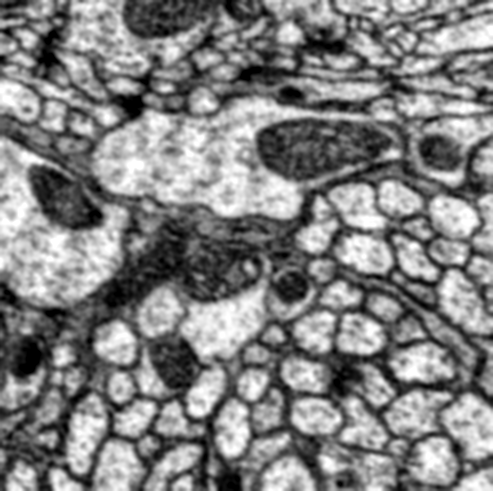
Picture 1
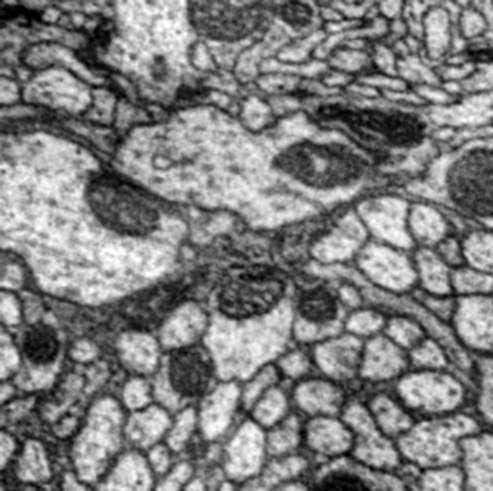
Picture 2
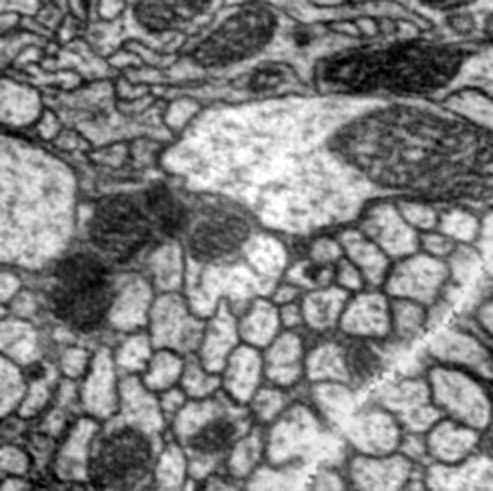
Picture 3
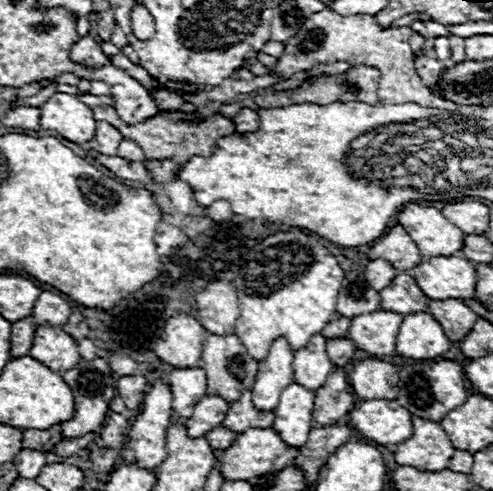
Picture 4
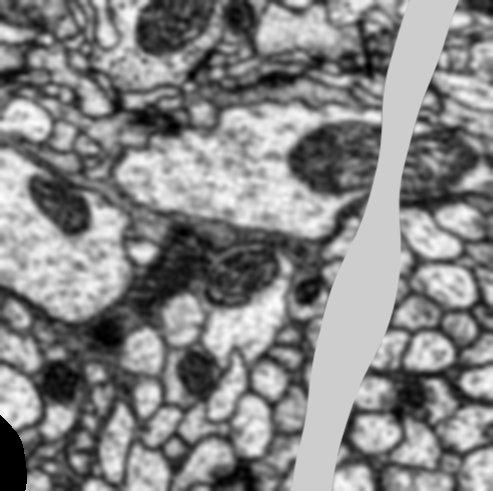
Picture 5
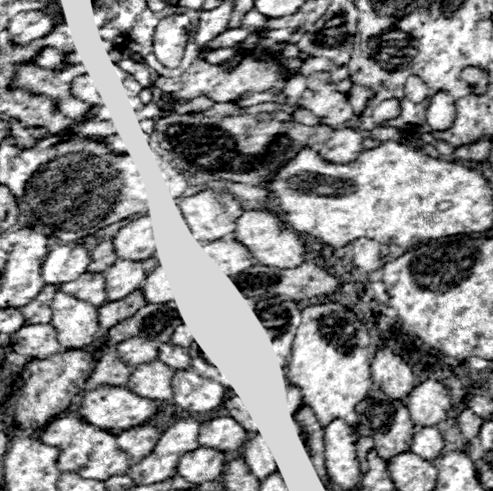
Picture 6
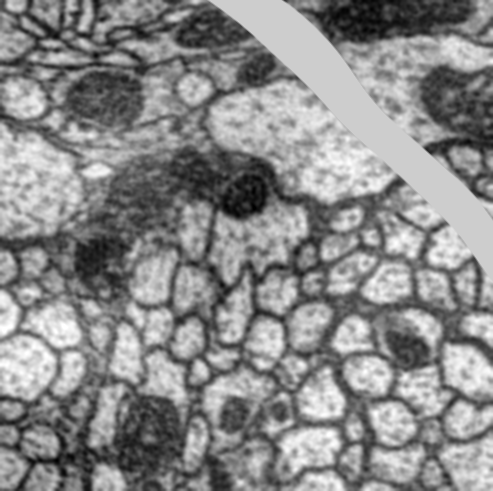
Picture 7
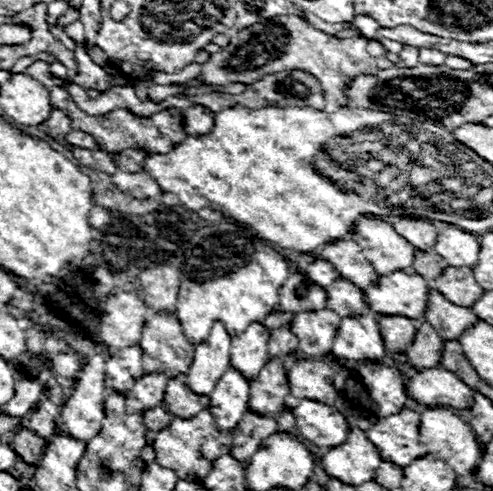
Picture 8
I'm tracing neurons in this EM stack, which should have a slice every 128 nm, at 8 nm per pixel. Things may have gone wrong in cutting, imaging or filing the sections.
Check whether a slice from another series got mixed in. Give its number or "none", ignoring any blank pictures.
none

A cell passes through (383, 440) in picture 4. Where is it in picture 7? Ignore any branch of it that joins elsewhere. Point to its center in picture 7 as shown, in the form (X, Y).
(368, 377)

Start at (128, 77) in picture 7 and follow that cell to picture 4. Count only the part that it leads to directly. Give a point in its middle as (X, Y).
(171, 135)

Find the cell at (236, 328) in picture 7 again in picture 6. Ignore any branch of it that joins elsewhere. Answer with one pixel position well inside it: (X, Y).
(340, 442)

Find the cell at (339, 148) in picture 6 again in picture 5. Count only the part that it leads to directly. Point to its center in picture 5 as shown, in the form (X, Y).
(203, 114)

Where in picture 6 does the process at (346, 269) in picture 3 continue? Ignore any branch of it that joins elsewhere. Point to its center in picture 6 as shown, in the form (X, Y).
(172, 356)

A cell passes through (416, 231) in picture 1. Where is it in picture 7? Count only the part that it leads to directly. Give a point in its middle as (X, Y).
(485, 185)

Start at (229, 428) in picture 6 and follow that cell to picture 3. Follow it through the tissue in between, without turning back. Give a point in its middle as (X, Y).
(326, 362)

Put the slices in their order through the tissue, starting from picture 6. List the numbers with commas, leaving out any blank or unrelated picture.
6, 2, 1, 5, 4, 8, 3, 7

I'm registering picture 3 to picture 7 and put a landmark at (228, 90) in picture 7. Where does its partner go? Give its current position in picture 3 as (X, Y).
(212, 116)

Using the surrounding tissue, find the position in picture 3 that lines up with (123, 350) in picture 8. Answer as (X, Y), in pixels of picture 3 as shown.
(128, 347)

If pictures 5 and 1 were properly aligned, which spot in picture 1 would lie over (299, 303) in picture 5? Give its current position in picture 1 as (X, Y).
(287, 292)

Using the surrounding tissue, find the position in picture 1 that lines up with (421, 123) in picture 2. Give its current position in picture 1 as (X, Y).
(372, 99)

